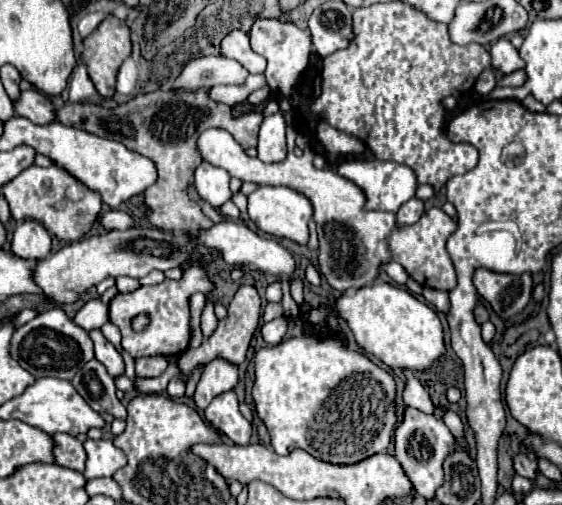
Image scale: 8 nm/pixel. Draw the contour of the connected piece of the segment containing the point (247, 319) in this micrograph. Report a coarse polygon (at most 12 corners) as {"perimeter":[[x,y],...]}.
{"perimeter":[[242,285],[228,315],[198,349],[186,349],[178,373],[188,381],[196,367],[222,357],[246,359],[258,327],[260,297]]}

